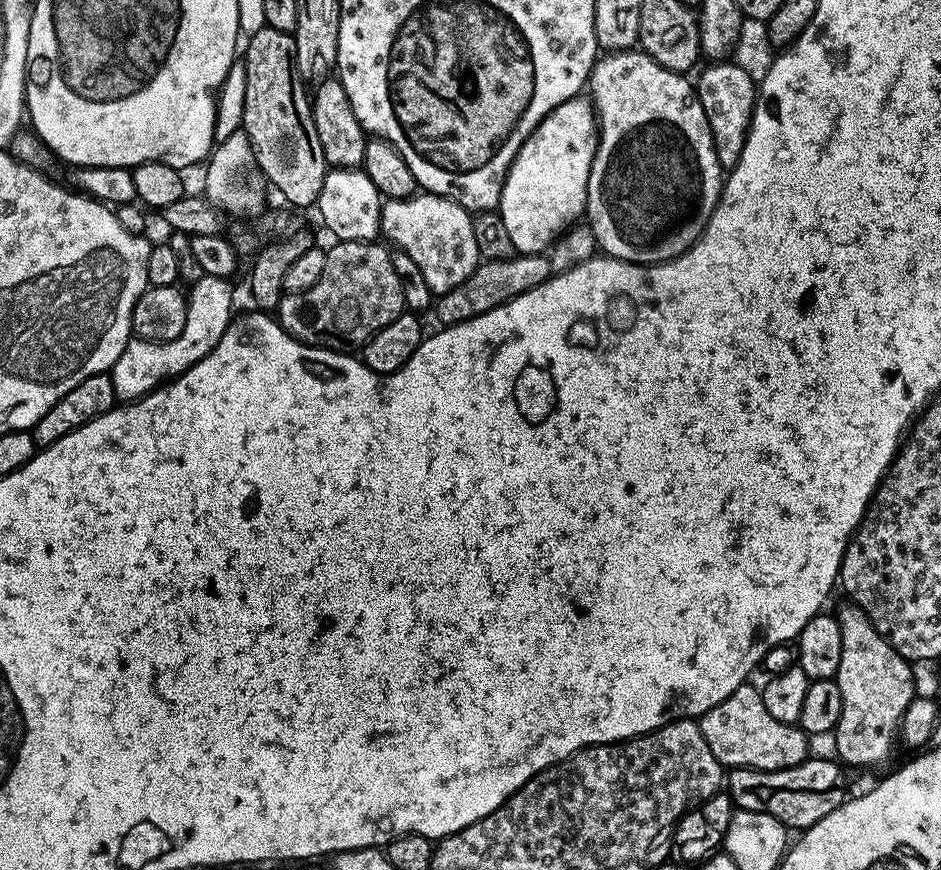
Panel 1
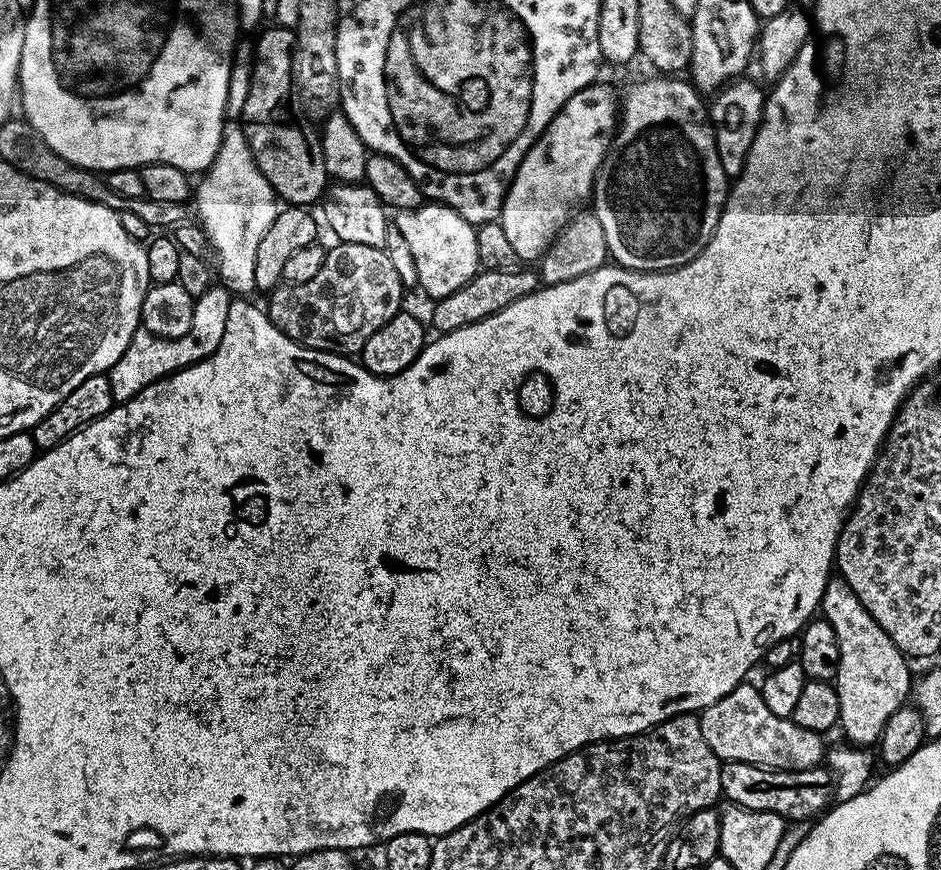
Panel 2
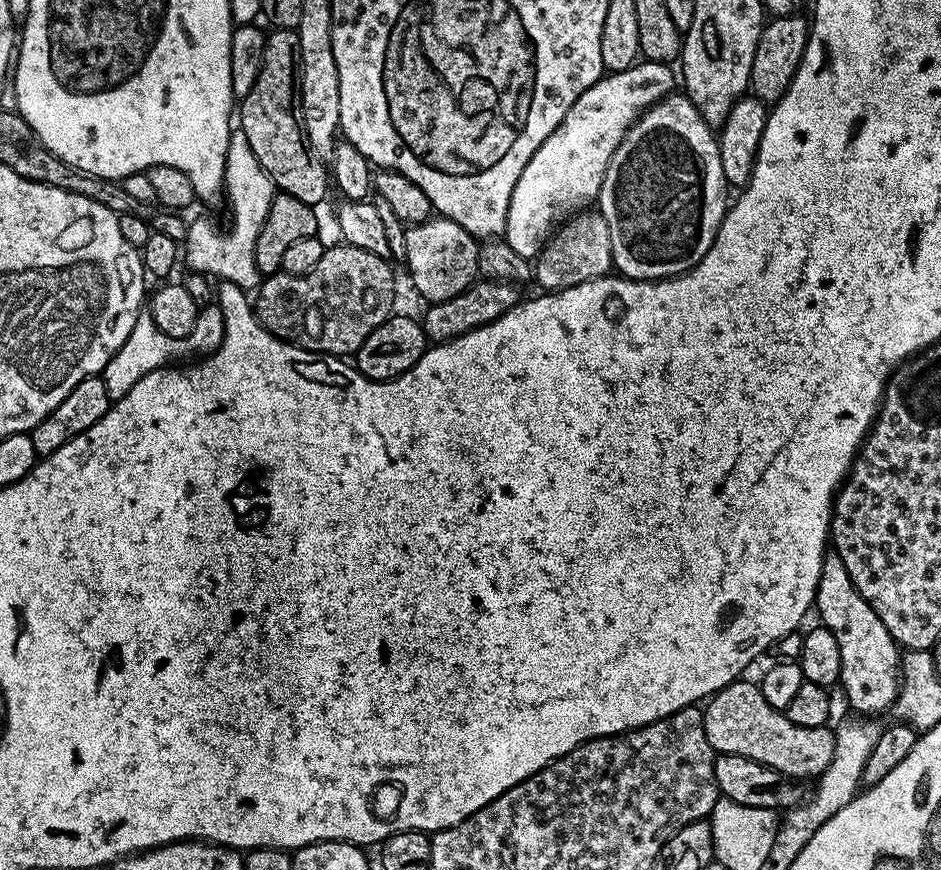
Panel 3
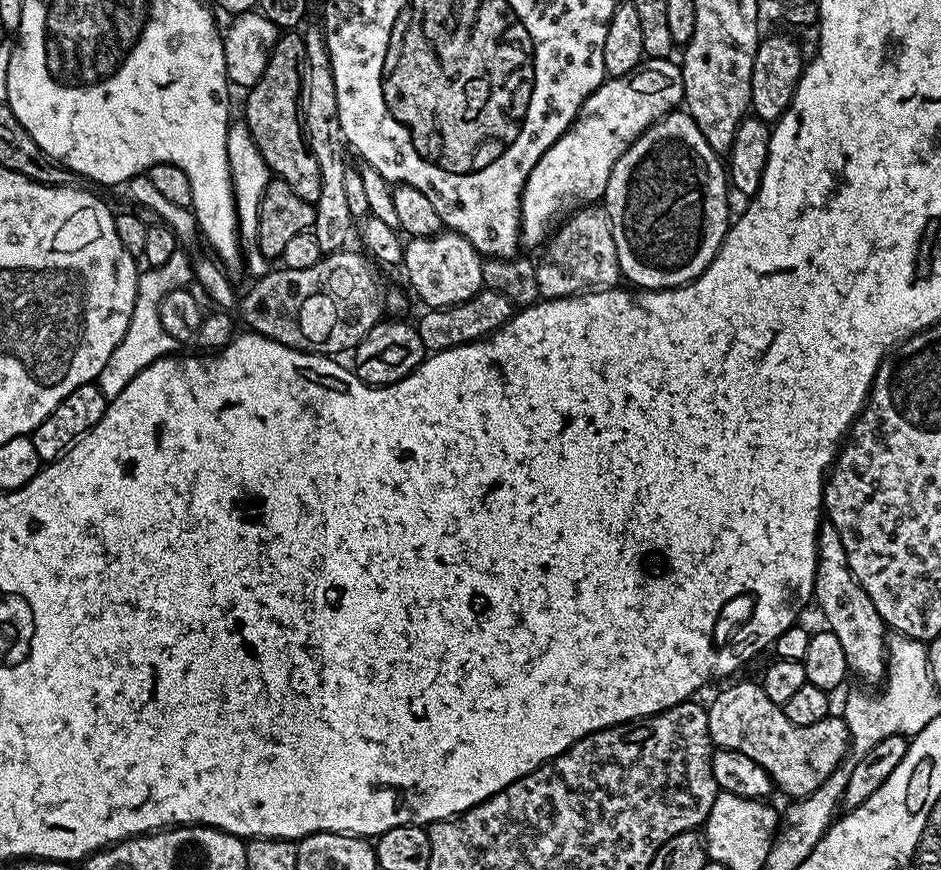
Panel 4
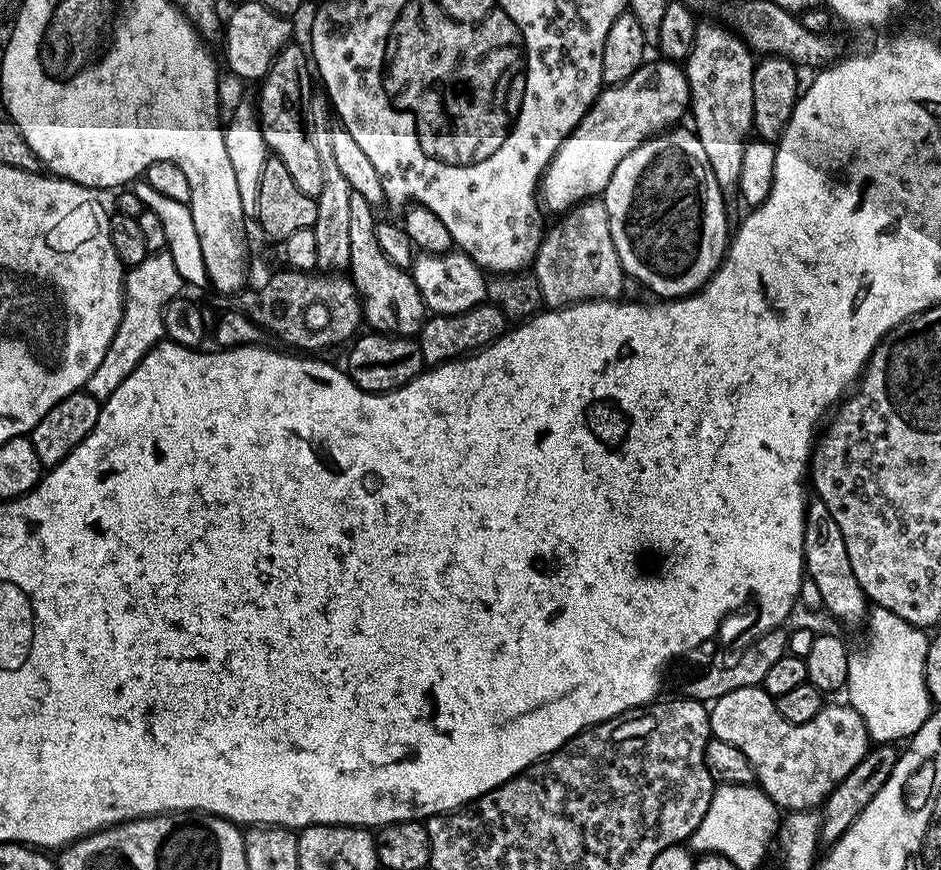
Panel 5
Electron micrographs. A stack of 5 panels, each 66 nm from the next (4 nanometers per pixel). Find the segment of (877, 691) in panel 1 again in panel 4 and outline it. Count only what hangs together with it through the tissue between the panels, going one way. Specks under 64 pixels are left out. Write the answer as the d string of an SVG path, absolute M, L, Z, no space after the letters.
M830 522L821 523L816 535L816 577L814 578L814 604L820 607L820 612L824 615L827 631L838 638L842 645L842 651L846 653L848 671L853 677L865 680L868 684L879 685L886 675L886 625L884 619L874 610L874 602L870 602L870 594L862 590L858 578L850 570L846 562L846 549L842 547L842 538L838 530Z

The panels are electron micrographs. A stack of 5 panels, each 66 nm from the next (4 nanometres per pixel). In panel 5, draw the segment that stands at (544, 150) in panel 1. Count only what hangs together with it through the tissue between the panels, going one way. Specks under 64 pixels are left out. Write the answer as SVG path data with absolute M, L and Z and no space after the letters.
M656 58L653 64L651 62L641 64L623 84L605 87L582 118L582 122L578 122L578 126L565 138L562 146L558 146L554 158L549 162L538 189L543 207L547 211L549 208L550 211L556 212L555 214L563 214L576 205L583 204L585 200L599 197L606 190L614 170L618 170L618 162L622 162L622 158L626 158L630 150L634 150L651 136L658 136L661 132L679 125L683 121L680 119L683 116L685 119L689 108L688 77L685 69L679 63L663 58Z

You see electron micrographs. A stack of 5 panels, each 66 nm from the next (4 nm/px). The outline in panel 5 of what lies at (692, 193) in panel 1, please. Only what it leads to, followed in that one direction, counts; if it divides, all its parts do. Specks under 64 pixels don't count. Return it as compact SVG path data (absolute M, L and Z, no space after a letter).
M673 126L630 150L618 162L618 170L614 170L602 199L610 218L610 238L614 238L614 250L618 250L625 273L647 291L649 288L656 295L653 297L690 296L700 291L720 267L730 243L728 212L724 209L726 194L718 186L706 149L691 127Z

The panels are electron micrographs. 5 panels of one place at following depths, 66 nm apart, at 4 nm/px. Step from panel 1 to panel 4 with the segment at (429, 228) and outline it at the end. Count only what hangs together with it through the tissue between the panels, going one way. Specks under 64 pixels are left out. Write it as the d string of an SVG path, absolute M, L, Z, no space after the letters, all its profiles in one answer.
M441 230L436 236L417 236L404 246L402 269L408 275L409 286L428 308L449 308L474 298L484 287L483 265L484 260L476 248L451 230Z

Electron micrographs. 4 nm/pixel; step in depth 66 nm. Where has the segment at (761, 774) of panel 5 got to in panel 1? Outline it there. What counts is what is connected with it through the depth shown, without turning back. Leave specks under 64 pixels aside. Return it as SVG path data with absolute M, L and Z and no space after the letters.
M745 682L734 690L718 706L706 710L698 720L702 730L702 738L706 738L706 746L718 758L718 762L733 768L755 768L758 771L780 771L790 766L798 766L809 759L808 743L810 737L796 724L778 722L766 710L766 702L762 702L762 694L757 685Z

